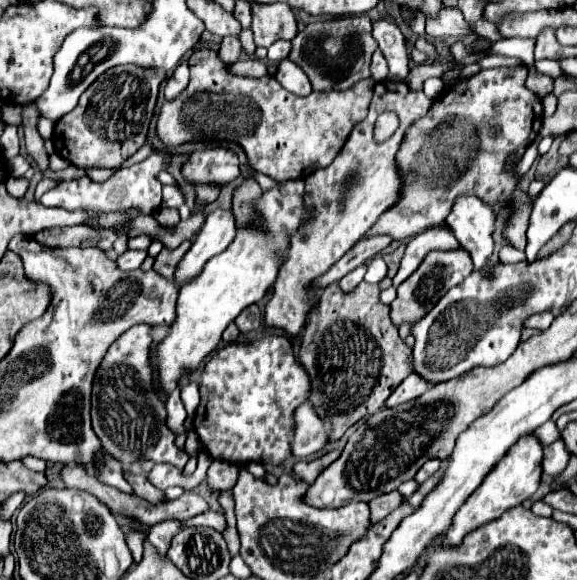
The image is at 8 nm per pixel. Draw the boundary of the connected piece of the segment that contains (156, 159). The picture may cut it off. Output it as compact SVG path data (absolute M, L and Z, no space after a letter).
M151 153L145 161L113 173L107 181L95 183L89 177L79 177L73 181L61 181L55 189L41 197L43 207L63 207L63 209L89 209L89 211L119 211L119 209L141 209L143 215L151 215L161 205L161 183L155 179L159 171L169 165L169 155Z

